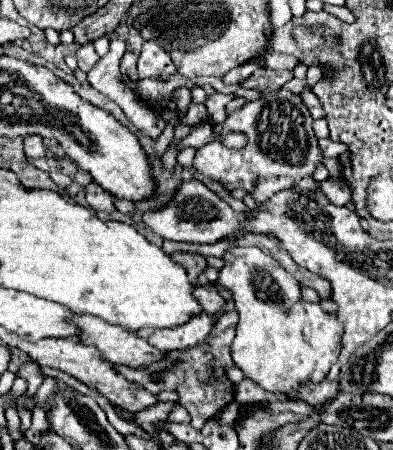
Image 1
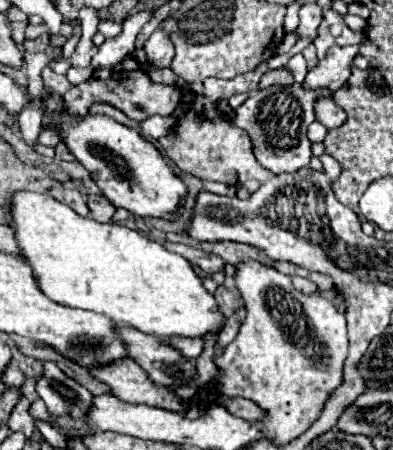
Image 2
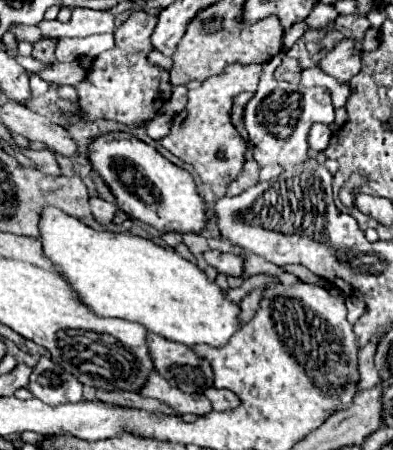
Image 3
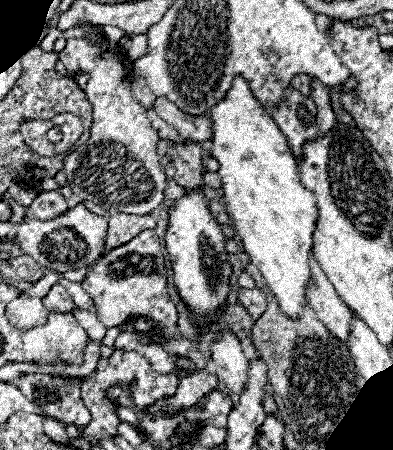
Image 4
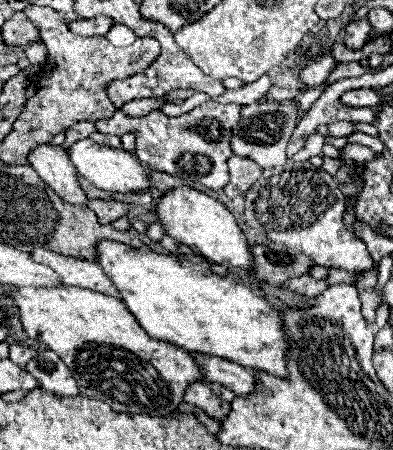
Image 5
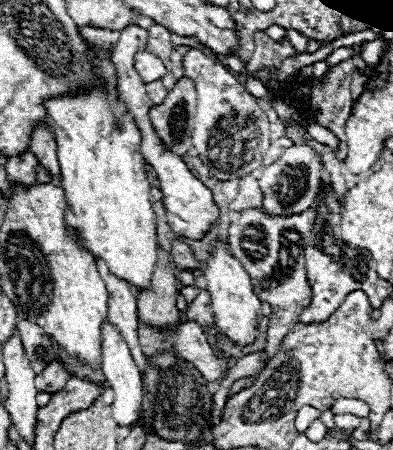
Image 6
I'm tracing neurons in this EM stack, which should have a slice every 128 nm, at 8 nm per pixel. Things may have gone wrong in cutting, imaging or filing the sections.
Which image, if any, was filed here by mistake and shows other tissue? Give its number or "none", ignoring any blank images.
none

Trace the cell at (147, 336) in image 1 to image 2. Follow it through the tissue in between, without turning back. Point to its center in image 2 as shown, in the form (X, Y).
(191, 348)

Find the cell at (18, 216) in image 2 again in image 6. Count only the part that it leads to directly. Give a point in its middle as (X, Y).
(107, 206)

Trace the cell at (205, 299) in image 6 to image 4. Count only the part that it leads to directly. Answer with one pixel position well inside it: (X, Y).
(255, 301)

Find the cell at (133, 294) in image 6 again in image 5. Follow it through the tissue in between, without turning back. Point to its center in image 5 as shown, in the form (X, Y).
(72, 272)

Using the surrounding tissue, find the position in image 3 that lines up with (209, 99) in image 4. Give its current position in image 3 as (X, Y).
(276, 323)

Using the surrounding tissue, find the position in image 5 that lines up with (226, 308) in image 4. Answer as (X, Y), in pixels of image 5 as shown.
(117, 187)

